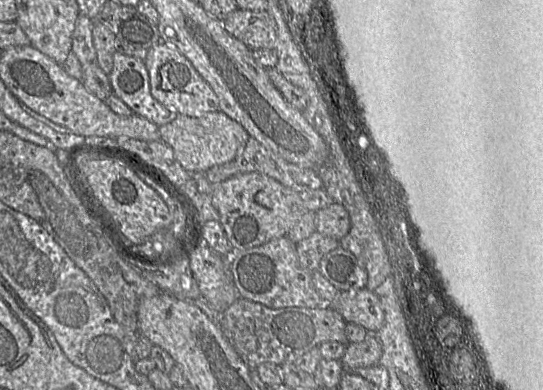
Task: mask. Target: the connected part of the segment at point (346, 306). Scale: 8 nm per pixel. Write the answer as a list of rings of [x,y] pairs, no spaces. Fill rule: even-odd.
[[[365,287],[341,292],[330,304],[345,320],[377,332],[384,323],[385,313],[379,297]]]

